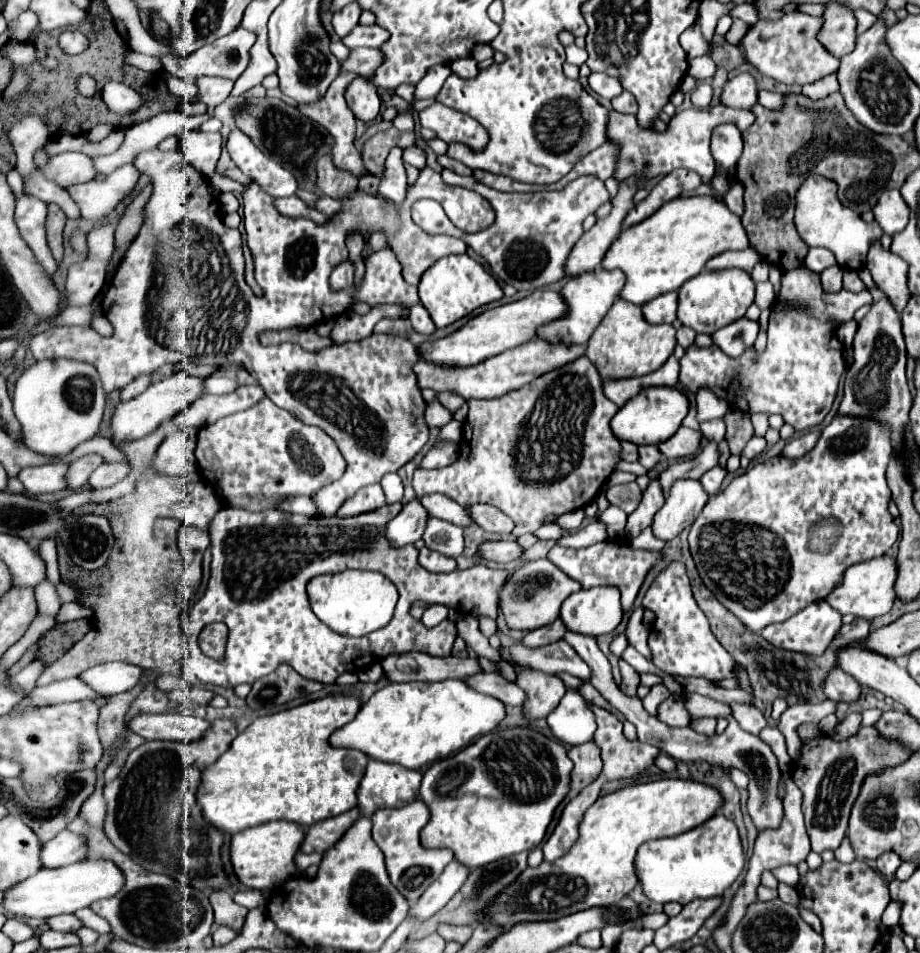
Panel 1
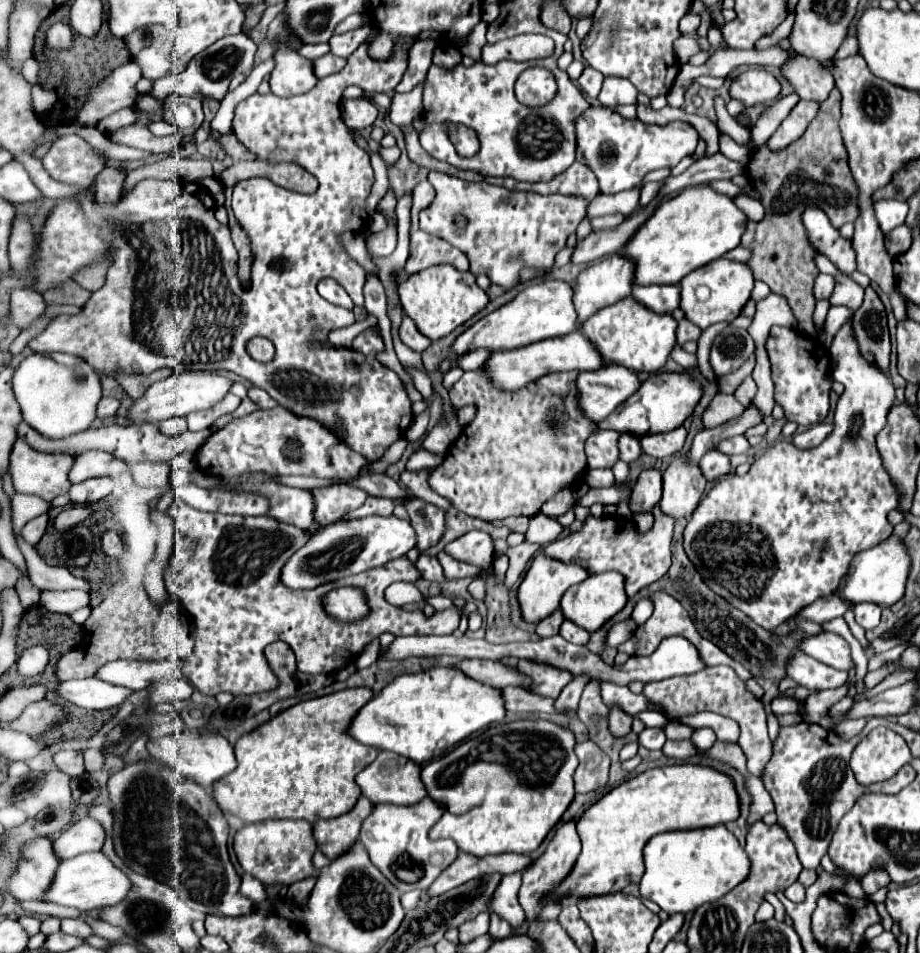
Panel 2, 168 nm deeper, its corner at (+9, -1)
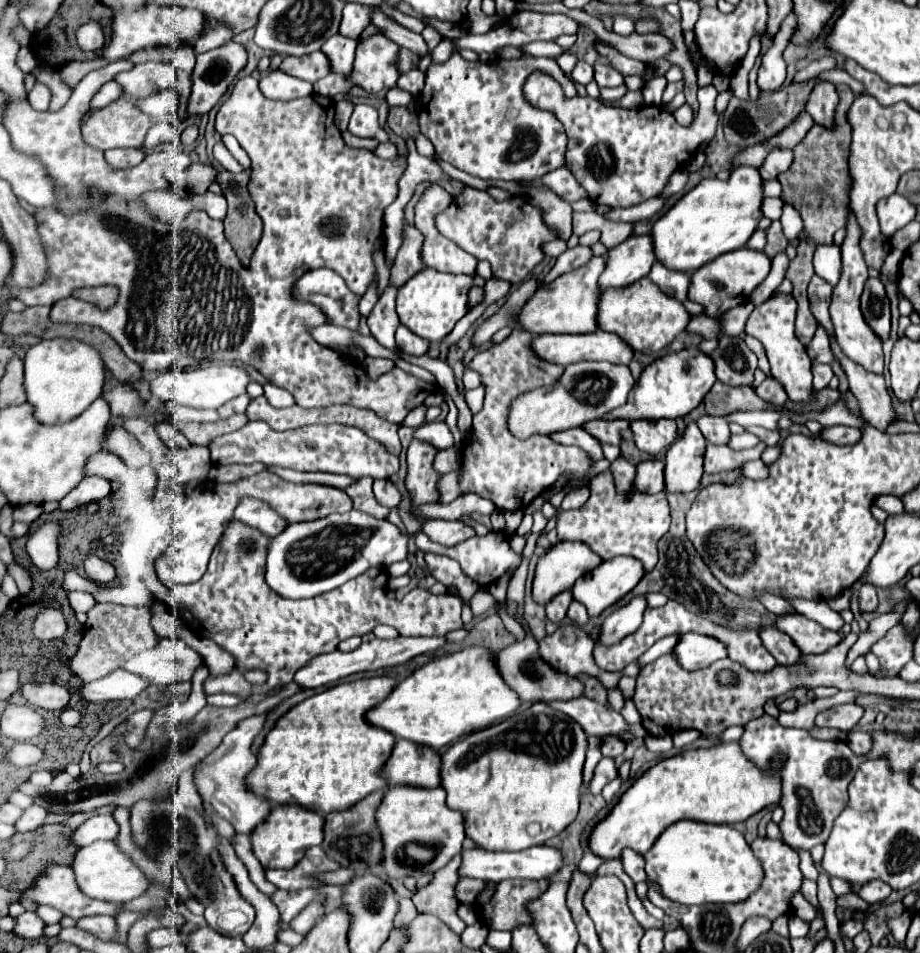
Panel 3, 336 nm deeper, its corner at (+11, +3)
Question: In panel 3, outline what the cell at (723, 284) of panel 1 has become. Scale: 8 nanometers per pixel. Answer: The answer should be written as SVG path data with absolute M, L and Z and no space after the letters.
M746 247L730 251L728 255L720 255L720 259L714 259L712 263L700 267L700 271L692 273L688 299L700 303L708 317L718 317L724 311L748 299L748 295L766 279L766 275L770 273L770 267L772 267L772 259L764 255L764 251L754 251Z

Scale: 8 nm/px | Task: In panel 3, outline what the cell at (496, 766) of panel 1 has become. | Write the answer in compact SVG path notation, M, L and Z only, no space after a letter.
M534 703L530 709L498 725L466 735L442 753L440 775L442 787L448 793L448 807L462 811L466 837L486 851L522 851L532 845L542 845L562 833L578 815L586 749L588 737L574 719L554 711L546 703Z

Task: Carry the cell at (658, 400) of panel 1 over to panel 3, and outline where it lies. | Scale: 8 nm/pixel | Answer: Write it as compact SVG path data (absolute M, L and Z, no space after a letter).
M686 347L676 353L666 353L652 361L632 387L632 395L628 397L628 403L624 407L618 407L616 411L610 411L606 419L676 419L686 413L690 413L698 403L704 399L704 395L712 389L716 377L714 377L714 363L708 353L702 353L696 347Z

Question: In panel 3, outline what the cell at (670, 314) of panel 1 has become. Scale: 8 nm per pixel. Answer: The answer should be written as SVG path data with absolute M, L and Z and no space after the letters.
M656 261L652 265L652 271L648 275L666 295L678 299L678 301L686 301L688 299L688 287L690 287L690 277L688 273L682 271L672 271L668 267L664 267L660 261Z

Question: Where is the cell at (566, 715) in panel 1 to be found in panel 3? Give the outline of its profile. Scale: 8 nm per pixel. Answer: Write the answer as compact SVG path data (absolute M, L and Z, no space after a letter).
M644 595L634 597L630 603L618 607L602 625L602 633L600 633L600 641L604 645L614 645L620 639L624 639L626 635L634 633L636 627L640 627L642 615L646 611L648 603Z

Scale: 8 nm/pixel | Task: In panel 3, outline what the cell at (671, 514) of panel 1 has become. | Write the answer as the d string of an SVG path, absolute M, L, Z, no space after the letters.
M688 423L684 435L666 451L666 489L688 493L694 491L702 477L702 457L706 439L696 423Z

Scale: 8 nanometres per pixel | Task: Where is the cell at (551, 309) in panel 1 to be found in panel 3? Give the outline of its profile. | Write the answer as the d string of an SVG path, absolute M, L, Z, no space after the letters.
M606 255L592 257L586 265L574 269L572 273L560 275L554 283L538 287L534 297L524 305L520 317L516 319L522 329L532 335L542 333L592 333L596 327L596 299L600 299L598 277L606 267Z

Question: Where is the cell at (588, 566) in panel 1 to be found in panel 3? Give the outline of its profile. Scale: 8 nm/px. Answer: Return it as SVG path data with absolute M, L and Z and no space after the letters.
M604 471L590 479L588 483L590 497L584 507L574 511L558 511L556 515L556 531L560 541L582 541L590 545L594 553L602 559L614 559L618 555L632 555L642 561L644 569L650 571L656 565L658 539L670 527L670 511L666 495L660 491L656 495L644 495L630 485L630 491L622 493L614 485L614 477L610 471Z

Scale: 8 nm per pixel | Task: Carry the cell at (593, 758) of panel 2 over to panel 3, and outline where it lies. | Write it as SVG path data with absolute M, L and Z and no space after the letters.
M604 757L604 759L598 763L596 771L594 771L594 779L592 779L592 783L590 783L590 791L592 791L594 795L600 793L602 787L604 787L606 783L614 781L616 777L618 777L618 767L616 767L614 759L606 759L606 757Z

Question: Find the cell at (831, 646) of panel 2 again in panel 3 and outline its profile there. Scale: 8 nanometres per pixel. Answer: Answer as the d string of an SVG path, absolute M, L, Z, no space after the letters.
M800 613L780 615L776 619L776 627L790 635L802 653L824 653L840 643L840 635L836 631L824 629Z

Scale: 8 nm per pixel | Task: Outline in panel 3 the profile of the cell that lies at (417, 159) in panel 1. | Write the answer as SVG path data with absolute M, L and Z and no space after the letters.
M386 141L386 143L378 143L378 147L376 147L372 153L378 155L378 157L382 157L382 159L394 159L394 157L398 155L396 147L394 147L390 141Z

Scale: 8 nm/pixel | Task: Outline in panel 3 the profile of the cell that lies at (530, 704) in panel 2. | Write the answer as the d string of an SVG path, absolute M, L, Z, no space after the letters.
M578 697L572 701L556 701L556 703L552 701L548 705L552 705L552 709L556 709L556 711L570 715L574 721L578 721L582 725L582 729L588 735L604 737L604 735L628 731L637 738L643 738L647 734L641 723L628 725L620 713L616 713L614 709L600 705L588 697Z

